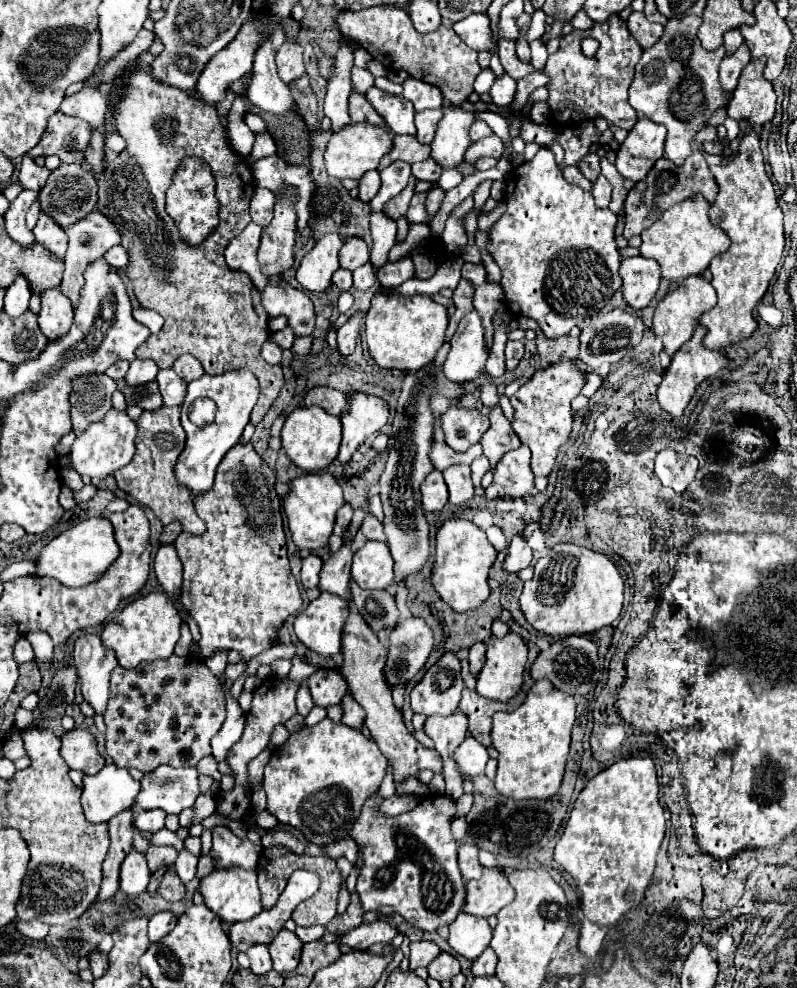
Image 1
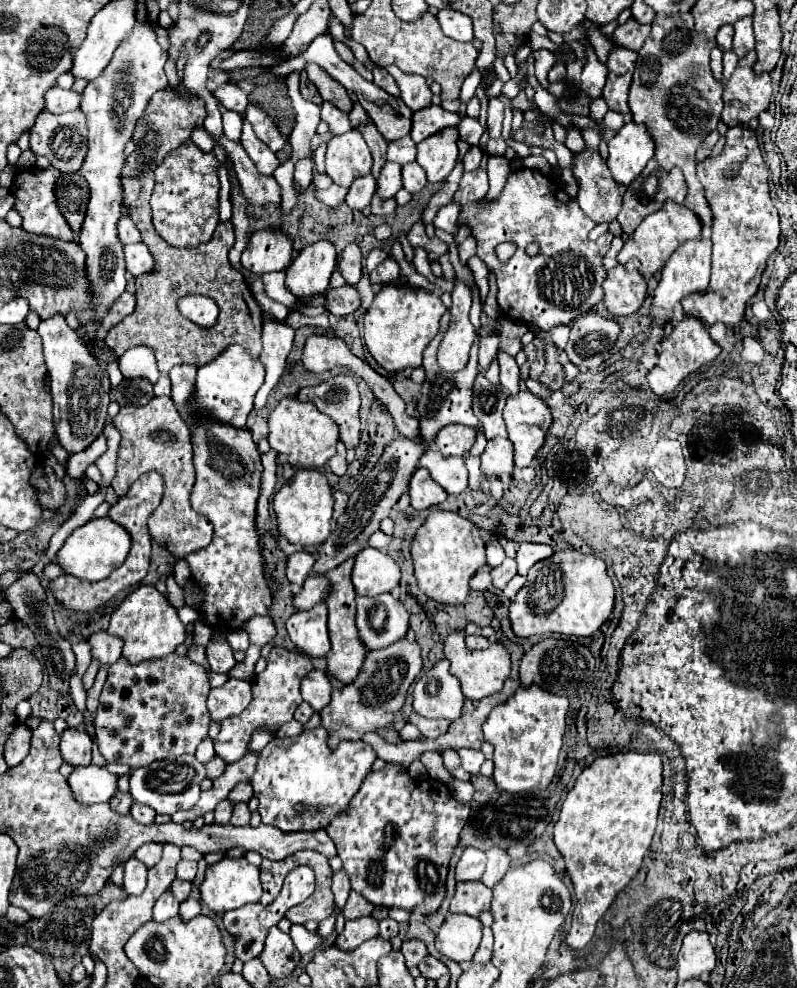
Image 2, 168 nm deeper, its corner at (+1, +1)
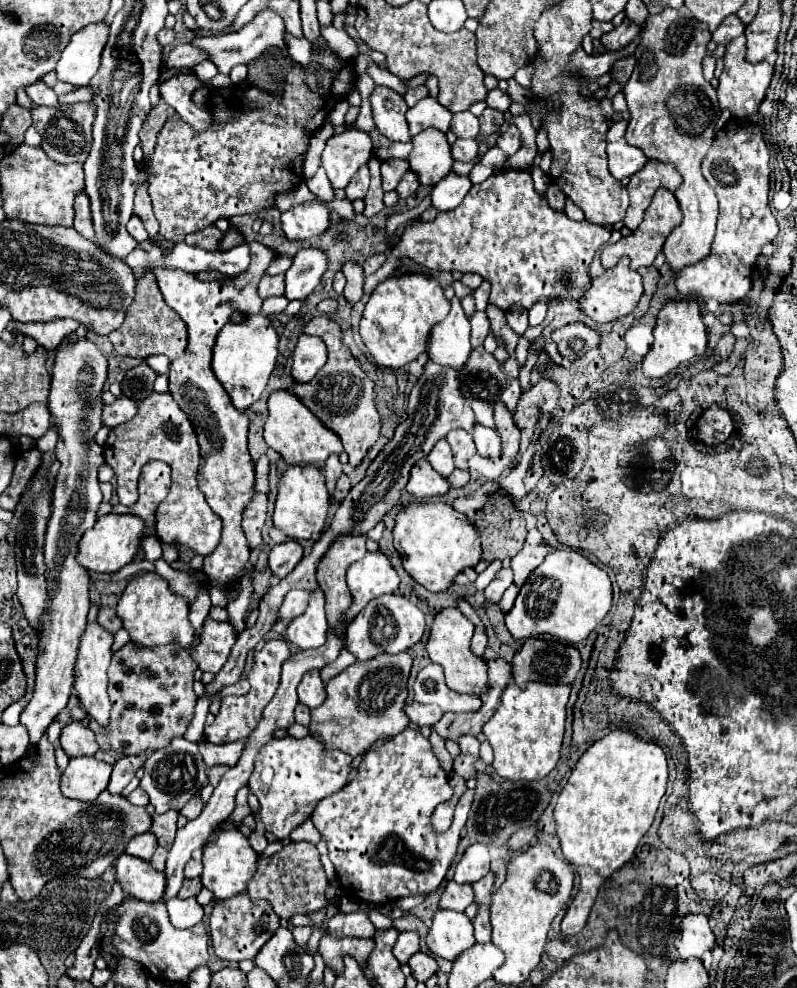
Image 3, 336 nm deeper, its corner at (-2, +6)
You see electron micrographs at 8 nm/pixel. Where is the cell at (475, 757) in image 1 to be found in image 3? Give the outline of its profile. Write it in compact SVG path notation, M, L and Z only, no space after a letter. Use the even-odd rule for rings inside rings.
M464 734L464 736L460 736L456 742L458 742L458 746L460 746L462 752L466 752L466 754L478 754L478 746L480 746L480 742L476 740L476 736Z

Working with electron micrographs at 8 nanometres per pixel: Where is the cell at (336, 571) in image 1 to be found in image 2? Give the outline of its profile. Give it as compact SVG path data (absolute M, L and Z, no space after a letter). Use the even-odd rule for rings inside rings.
M309 575L307 583L303 583L303 589L299 595L295 595L295 609L305 611L317 605L319 601L325 601L331 593L331 583L327 575Z

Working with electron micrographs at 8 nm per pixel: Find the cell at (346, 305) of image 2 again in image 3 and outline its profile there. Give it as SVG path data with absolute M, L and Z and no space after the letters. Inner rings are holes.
M500 170L498 174L492 174L482 184L476 184L470 188L470 192L464 196L462 204L454 210L440 212L432 222L412 222L404 228L404 234L398 242L398 246L388 254L388 260L382 264L378 272L366 278L364 292L370 294L378 282L386 280L394 272L394 264L398 258L406 256L426 268L432 270L460 270L460 272L476 272L484 280L490 282L490 298L488 302L498 306L500 310L510 308L512 304L530 308L536 300L570 300L576 302L582 290L590 286L588 266L596 254L596 250L610 240L610 230L598 224L592 224L588 220L574 222L566 214L554 212L546 200L542 200L532 184L530 172L518 172L518 170Z

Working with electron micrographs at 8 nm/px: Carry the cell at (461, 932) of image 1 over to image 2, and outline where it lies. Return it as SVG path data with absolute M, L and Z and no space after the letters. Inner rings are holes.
M449 915L437 933L435 947L441 955L457 963L467 963L473 959L481 937L483 925L477 917Z

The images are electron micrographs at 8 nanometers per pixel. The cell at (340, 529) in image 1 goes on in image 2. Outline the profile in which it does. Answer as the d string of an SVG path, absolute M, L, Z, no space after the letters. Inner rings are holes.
M335 491L335 509L333 509L333 519L335 519L335 521L343 515L345 507L347 507L347 499L349 499L349 497L347 497L343 491Z

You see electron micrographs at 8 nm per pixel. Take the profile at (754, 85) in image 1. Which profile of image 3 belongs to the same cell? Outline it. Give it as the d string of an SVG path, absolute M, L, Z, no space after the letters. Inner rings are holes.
M738 36L734 38L734 42L730 42L726 46L726 54L724 54L724 72L720 74L718 78L718 100L720 100L720 108L724 110L730 110L736 118L744 118L748 116L750 110L758 110L760 102L764 100L764 92L766 88L770 86L770 80L772 80L772 74L774 74L774 68L762 60L762 62L756 62L756 64L750 64L746 62L744 58L746 54L746 38L744 36Z

